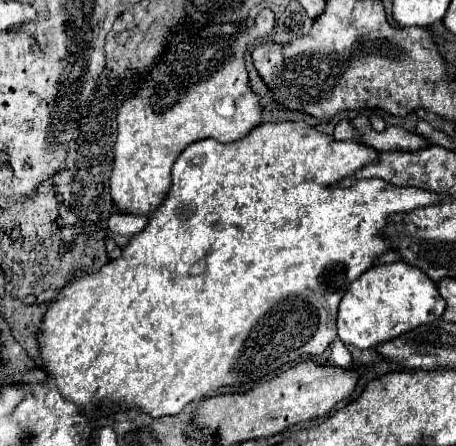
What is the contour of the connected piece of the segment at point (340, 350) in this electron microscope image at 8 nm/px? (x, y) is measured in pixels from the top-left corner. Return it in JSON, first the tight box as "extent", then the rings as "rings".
{"extent":[331,341,351,367],"rings":[[[335,341],[333,343],[333,347],[331,347],[331,363],[333,365],[337,365],[337,367],[347,367],[347,365],[351,365],[351,353],[349,353],[349,349],[345,347],[345,343],[343,341]]]}

